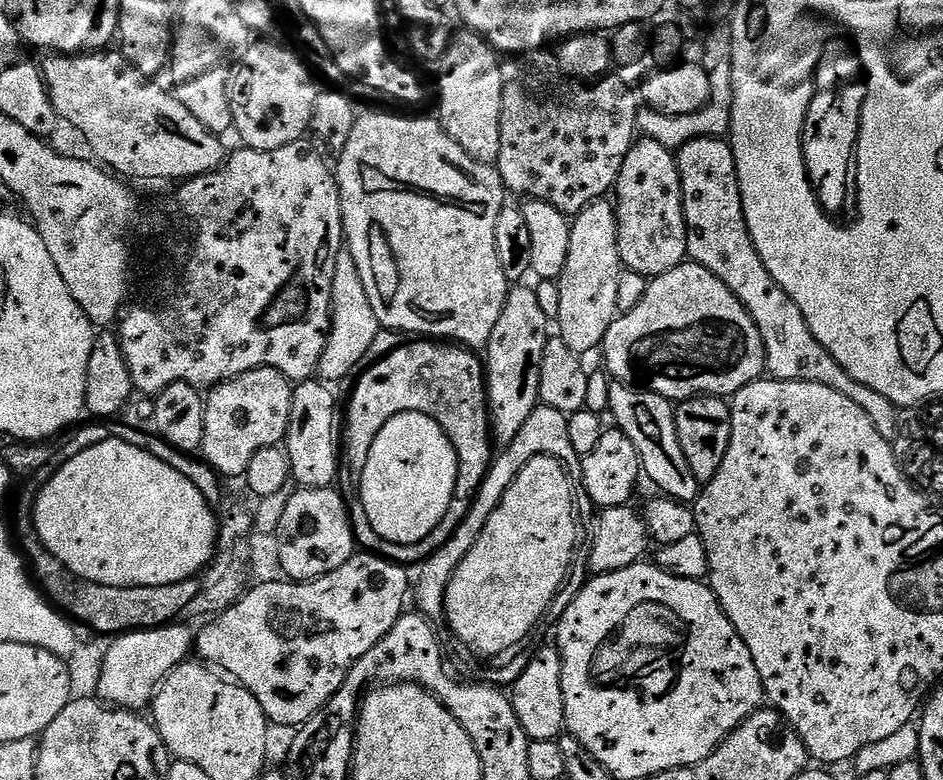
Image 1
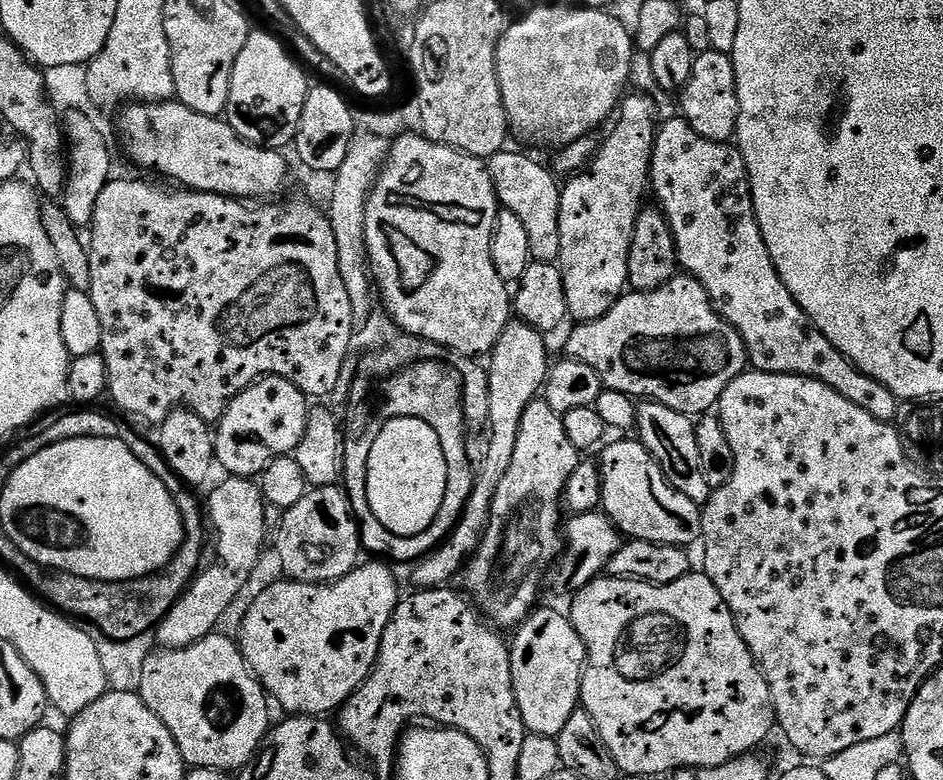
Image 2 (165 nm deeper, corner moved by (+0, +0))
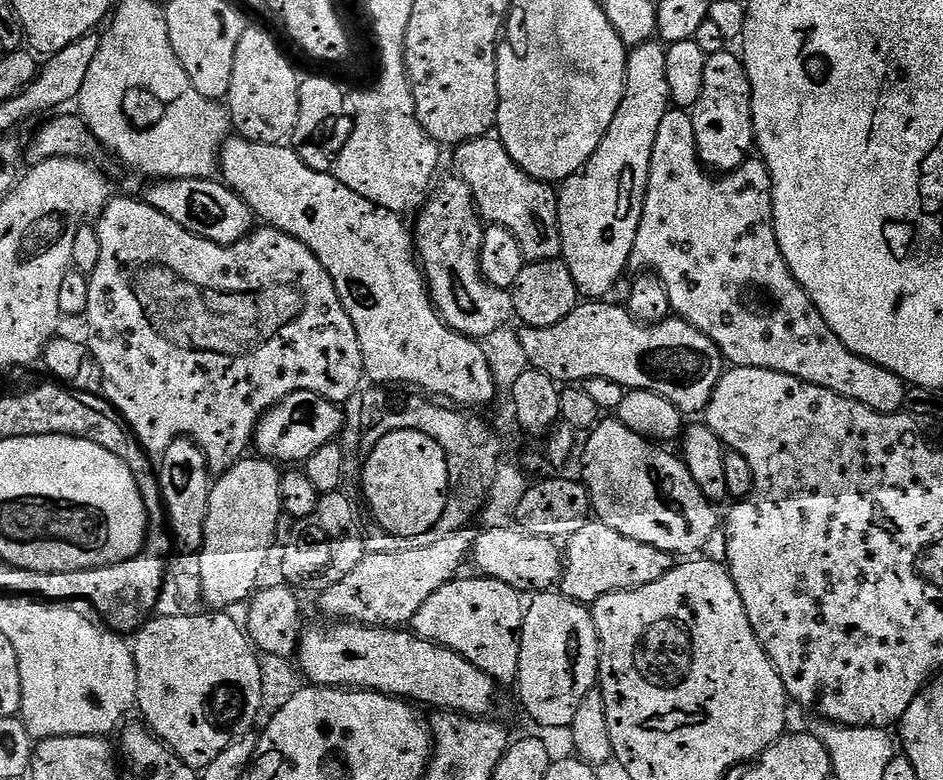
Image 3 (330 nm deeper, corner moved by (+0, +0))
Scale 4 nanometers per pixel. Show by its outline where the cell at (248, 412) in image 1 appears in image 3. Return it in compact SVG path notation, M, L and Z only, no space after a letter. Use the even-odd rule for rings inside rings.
M295 392L269 412L265 412L256 426L254 448L263 459L273 462L285 460L285 465L292 466L311 458L322 446L333 443L336 435L344 428L344 416L341 405L330 402L324 396L313 392Z

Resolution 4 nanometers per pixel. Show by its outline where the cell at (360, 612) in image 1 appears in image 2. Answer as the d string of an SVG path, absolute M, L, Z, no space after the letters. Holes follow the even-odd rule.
M376 562L380 564L364 564L352 569L350 574L346 574L340 580L334 580L331 584L301 584L298 580L289 580L280 578L277 584L272 584L269 588L264 588L244 609L244 621L242 622L238 635L238 643L240 652L244 655L244 661L247 662L252 673L256 675L261 686L273 701L276 700L285 708L285 713L295 714L298 716L315 716L317 718L327 717L327 712L335 713L344 707L344 703L358 690L360 683L370 675L372 668L376 664L378 658L378 650L382 642L382 634L386 630L386 626L390 622L390 618L394 614L397 604L402 599L402 591L396 585L396 576L387 568L389 565L384 562Z

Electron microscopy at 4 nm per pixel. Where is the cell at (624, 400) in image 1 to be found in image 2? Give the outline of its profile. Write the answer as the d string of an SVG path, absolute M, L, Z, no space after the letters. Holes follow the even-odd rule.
M644 402L636 410L635 431L641 444L650 450L654 462L662 466L662 474L678 490L678 494L686 494L690 502L705 505L712 497L713 489L702 478L702 458L698 458L698 440L693 417L683 416L678 410L670 410L670 406L662 406L655 402Z

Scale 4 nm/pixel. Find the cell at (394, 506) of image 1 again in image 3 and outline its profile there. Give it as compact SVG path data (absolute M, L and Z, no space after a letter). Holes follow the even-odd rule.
M399 428L386 434L367 453L362 476L362 496L368 499L371 519L390 535L402 538L424 534L442 516L446 506L448 471L442 446L415 428Z

